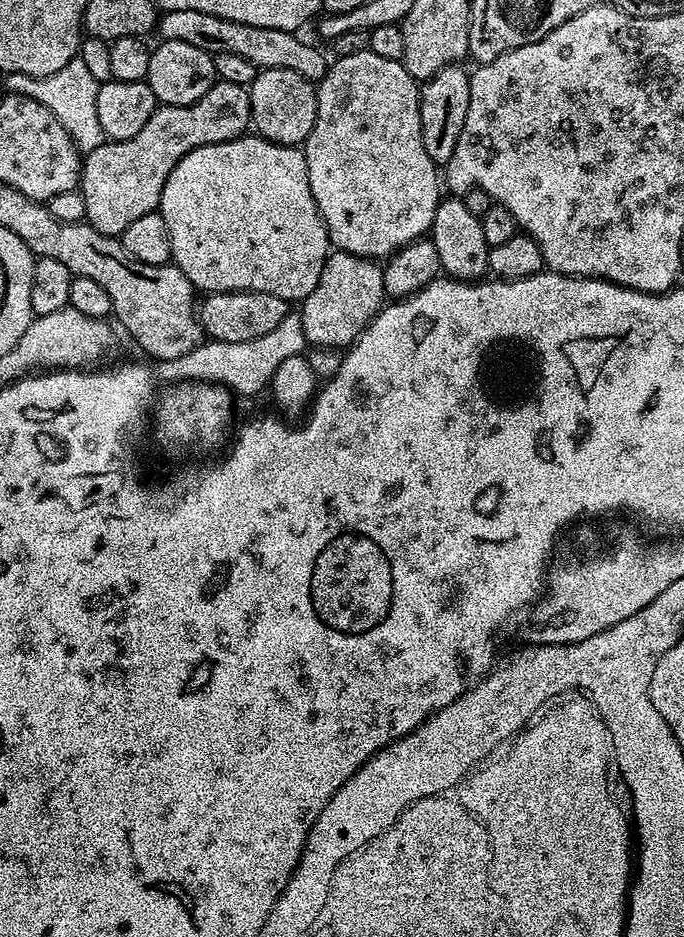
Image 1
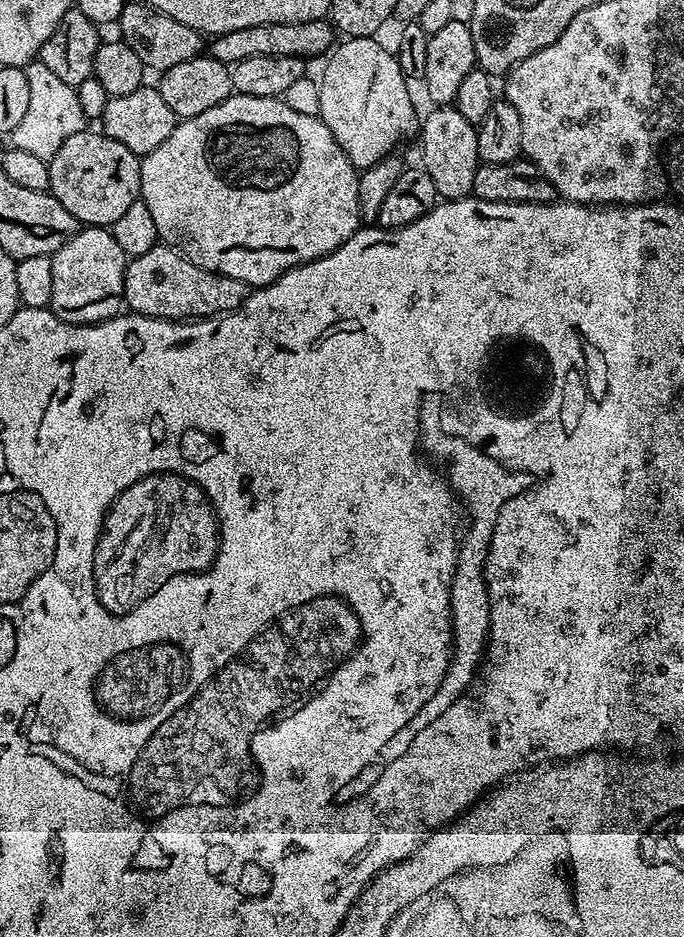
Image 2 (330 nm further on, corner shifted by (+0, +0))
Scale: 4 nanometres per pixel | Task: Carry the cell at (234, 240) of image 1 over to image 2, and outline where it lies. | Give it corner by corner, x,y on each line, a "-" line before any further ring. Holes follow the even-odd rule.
233,94
218,106
210,106
210,110
202,110
202,114
181,119
176,129
149,156
140,162
140,199
149,208
154,218
154,226
158,226
158,234
163,243
177,248
190,262
218,274
226,274
230,278
238,278
253,289
263,288
274,282
286,270
309,264
311,260
322,258
338,246
342,246
362,227
360,207
358,206
358,178
360,172
342,154
342,146
334,142
334,134
324,125
319,116
298,114
290,110
287,99
271,96
270,98
254,98

